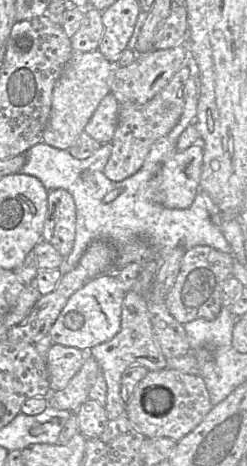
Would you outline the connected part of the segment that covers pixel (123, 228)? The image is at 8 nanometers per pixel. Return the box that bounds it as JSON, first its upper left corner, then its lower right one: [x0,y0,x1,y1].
[20,82,231,274]

